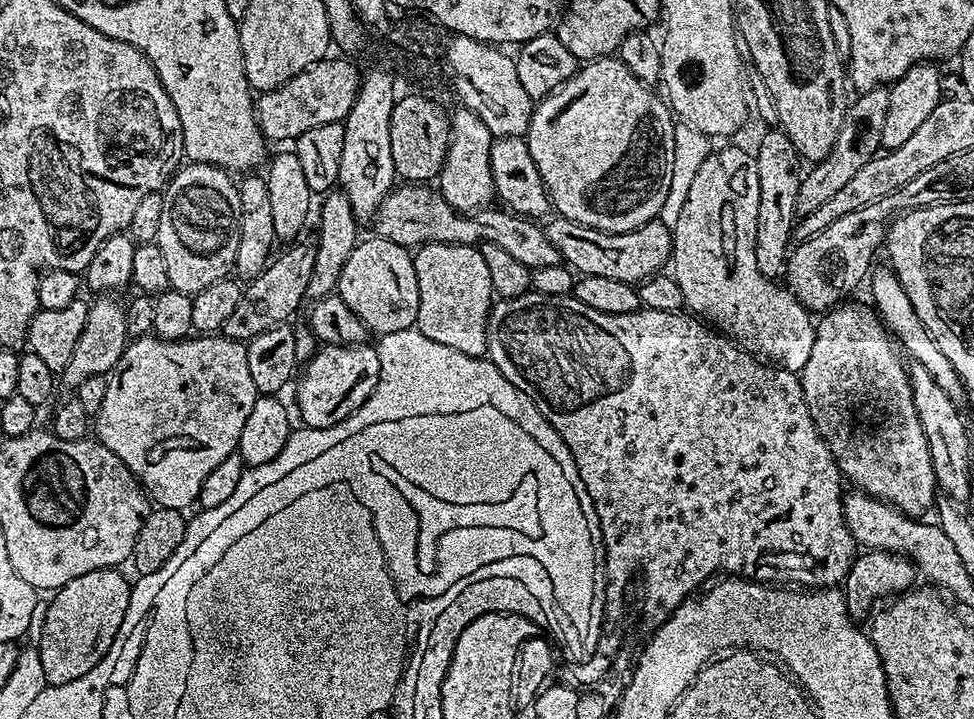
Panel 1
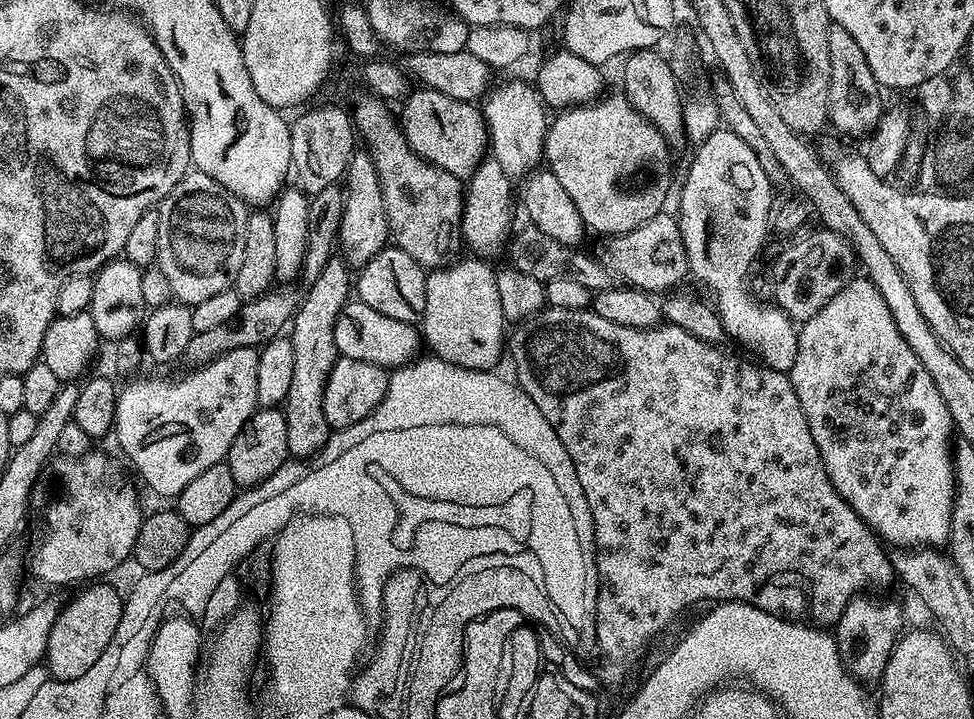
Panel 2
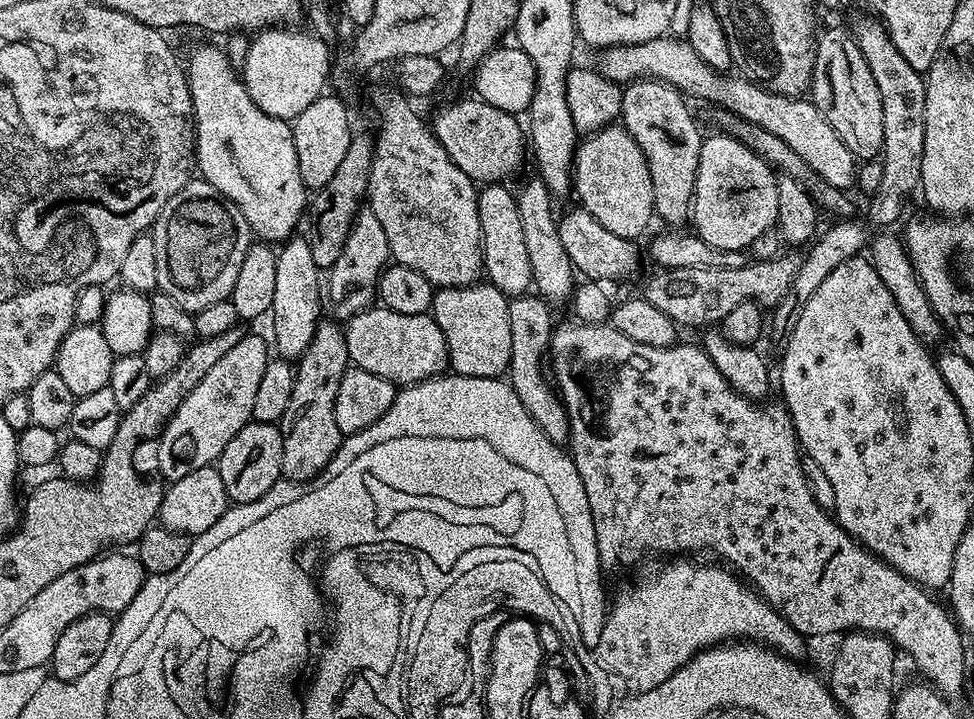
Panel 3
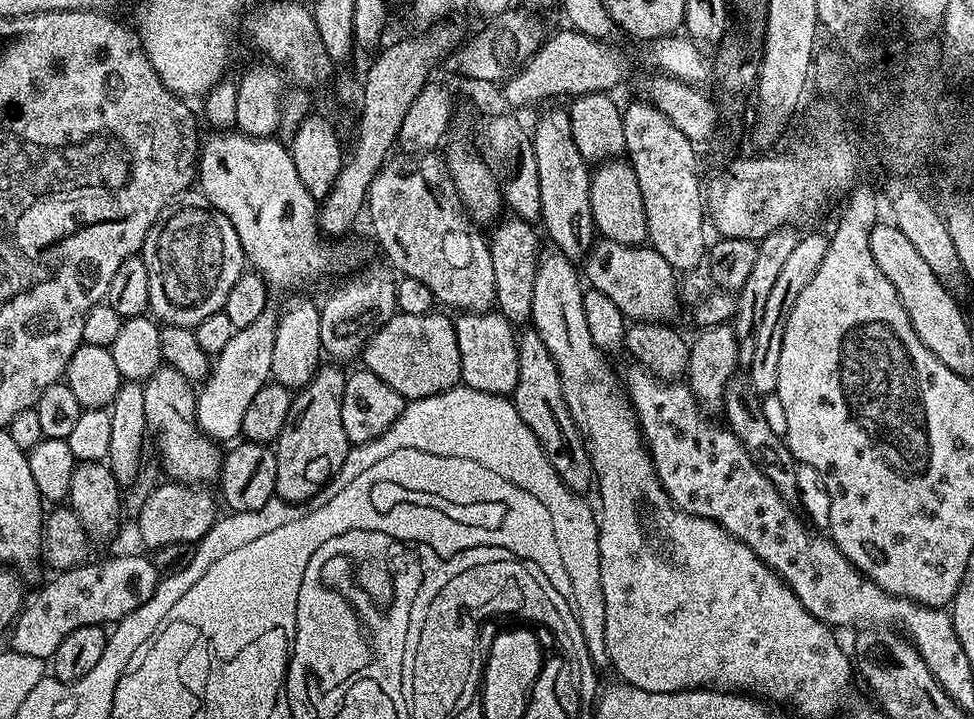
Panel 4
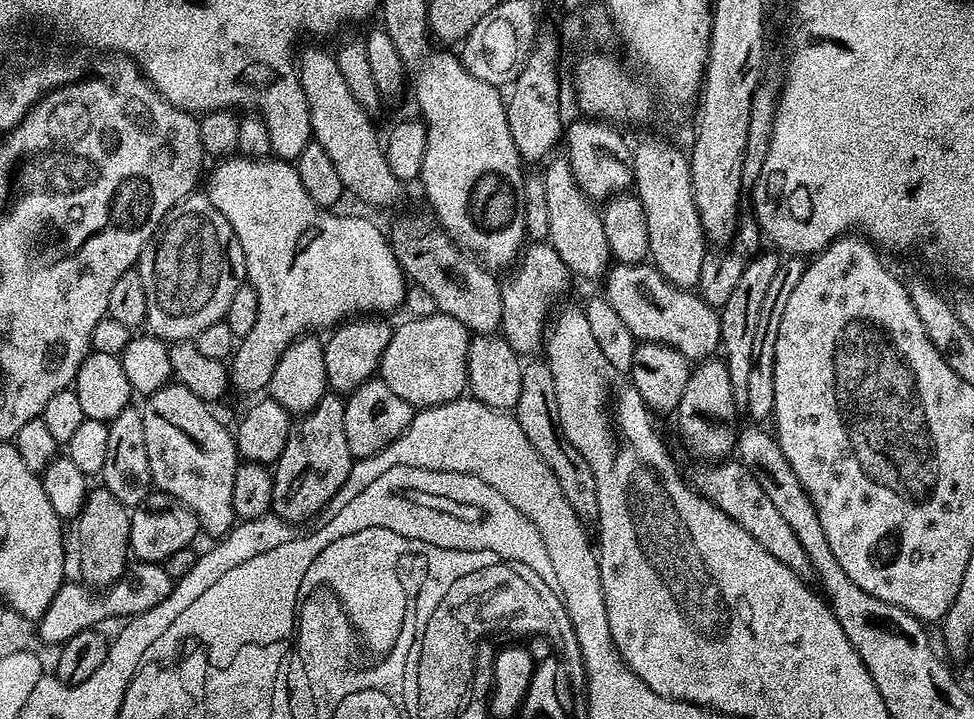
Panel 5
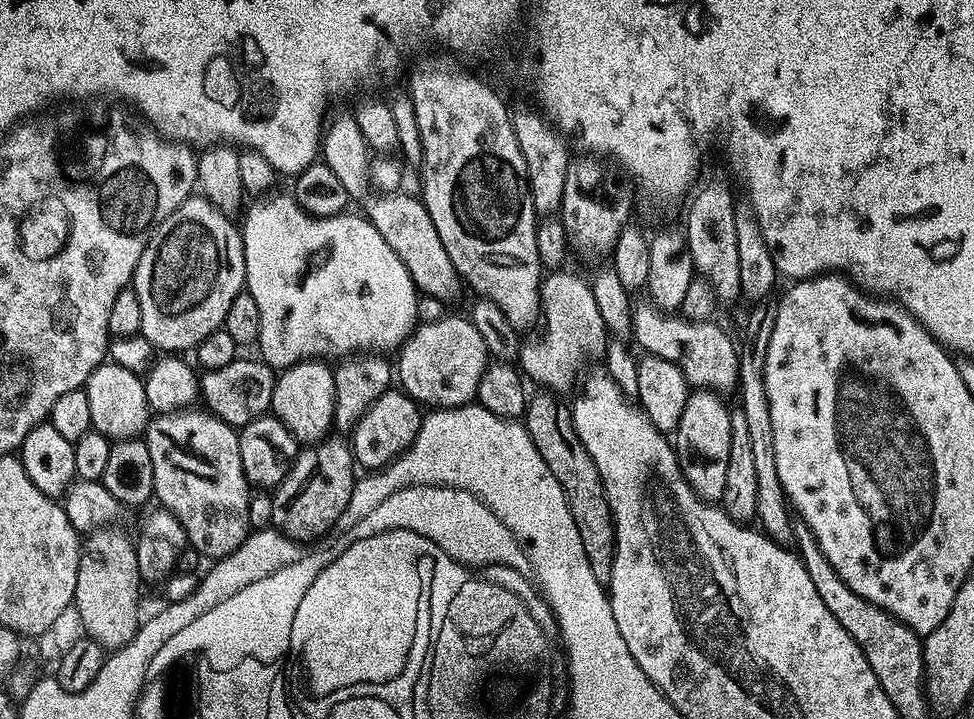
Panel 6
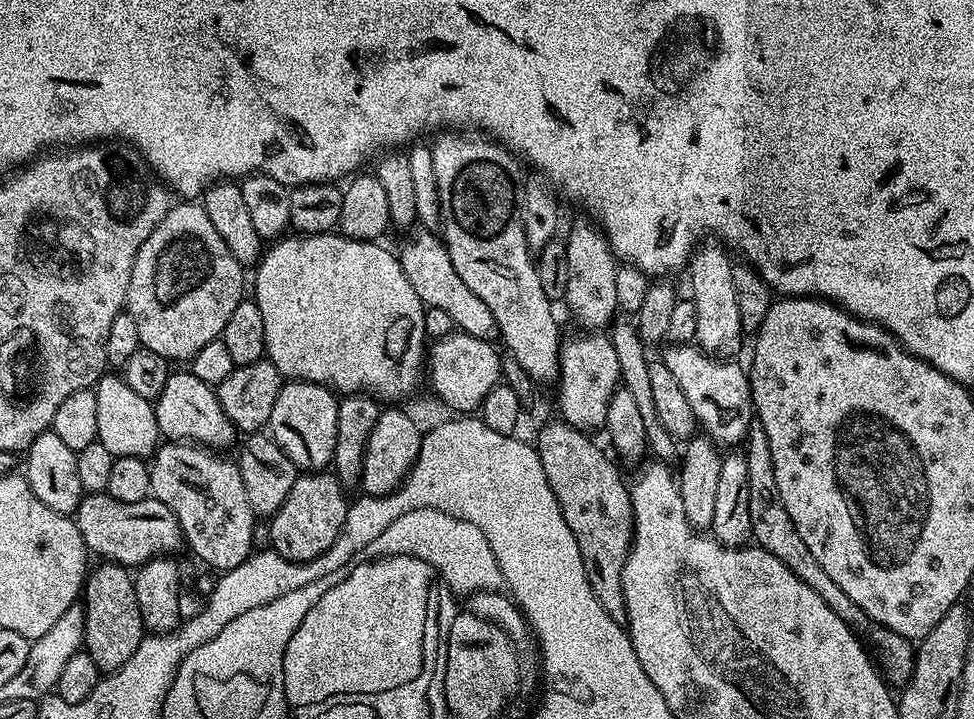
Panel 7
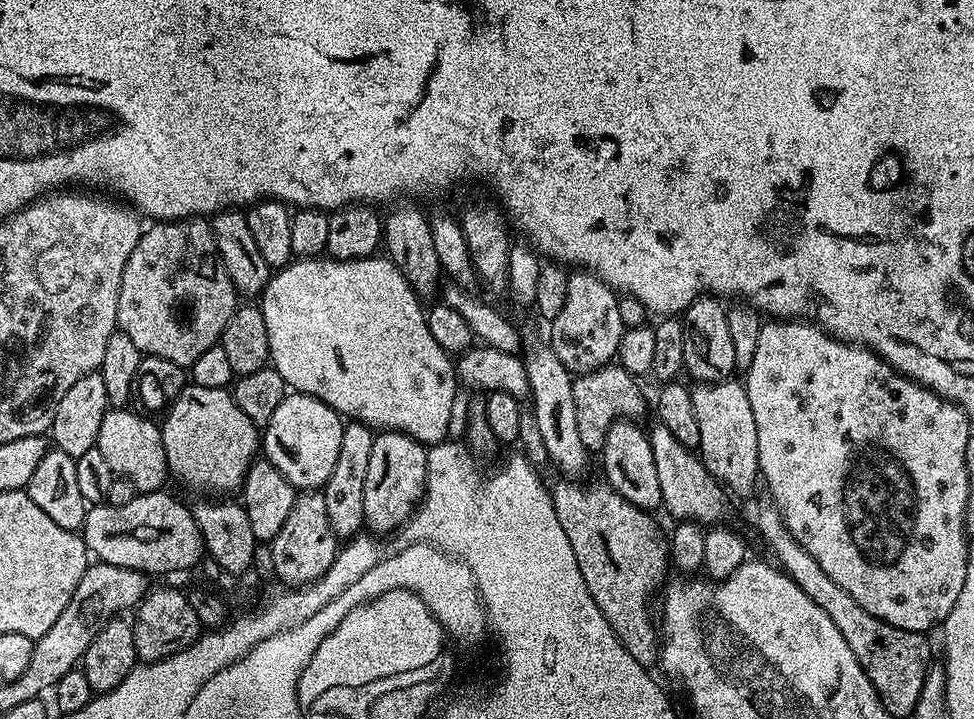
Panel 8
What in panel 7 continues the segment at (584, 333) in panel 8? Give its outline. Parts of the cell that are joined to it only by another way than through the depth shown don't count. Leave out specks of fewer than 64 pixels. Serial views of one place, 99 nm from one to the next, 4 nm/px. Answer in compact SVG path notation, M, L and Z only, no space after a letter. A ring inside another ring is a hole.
M591 219L576 220L564 240L566 246L566 290L563 303L576 316L581 316L592 330L604 330L613 323L617 315L614 278L618 261L608 244L608 238Z

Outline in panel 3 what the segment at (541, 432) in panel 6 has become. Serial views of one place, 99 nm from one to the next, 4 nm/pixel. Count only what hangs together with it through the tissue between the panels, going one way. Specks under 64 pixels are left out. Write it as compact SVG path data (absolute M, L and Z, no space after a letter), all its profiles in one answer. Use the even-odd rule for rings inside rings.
M525 294L511 297L508 301L508 309L510 310L510 350L512 351L508 372L514 394L518 394L518 402L526 406L526 414L534 418L534 422L540 427L542 434L550 438L550 442L561 446L567 445L568 410L553 381L546 375L546 353L549 351L554 331L553 305L539 294Z

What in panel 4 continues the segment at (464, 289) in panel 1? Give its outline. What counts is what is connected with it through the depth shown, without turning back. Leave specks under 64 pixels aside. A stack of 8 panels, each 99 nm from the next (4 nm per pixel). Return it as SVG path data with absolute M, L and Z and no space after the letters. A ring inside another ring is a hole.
M498 310L465 312L455 317L454 323L463 387L511 397L514 386L518 386L518 340L513 325Z

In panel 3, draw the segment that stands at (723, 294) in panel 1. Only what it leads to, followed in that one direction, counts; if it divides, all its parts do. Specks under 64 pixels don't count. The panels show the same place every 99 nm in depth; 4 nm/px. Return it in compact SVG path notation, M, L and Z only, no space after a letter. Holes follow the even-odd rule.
M717 134L700 146L696 189L692 195L690 224L695 235L720 252L744 252L754 238L769 231L778 214L777 173L774 168L732 136Z

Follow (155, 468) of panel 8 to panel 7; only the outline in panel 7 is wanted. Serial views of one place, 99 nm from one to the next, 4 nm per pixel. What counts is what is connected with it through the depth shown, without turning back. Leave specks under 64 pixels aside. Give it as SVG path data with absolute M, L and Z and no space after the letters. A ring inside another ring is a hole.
M105 374L96 381L94 391L98 398L97 441L106 446L114 457L148 458L161 443L160 427L156 421L156 409L151 399L143 396L139 387L127 384L123 375Z

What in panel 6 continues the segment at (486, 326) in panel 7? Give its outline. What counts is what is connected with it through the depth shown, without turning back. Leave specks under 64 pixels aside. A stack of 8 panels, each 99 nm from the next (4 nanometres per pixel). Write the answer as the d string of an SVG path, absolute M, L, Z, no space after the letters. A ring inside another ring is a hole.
M404 190L371 195L364 200L363 215L374 226L374 230L378 230L378 234L382 234L382 238L386 238L390 250L394 250L394 254L398 254L398 258L402 258L402 266L406 266L417 293L433 296L445 302L458 299L460 288L462 289L460 275L454 262L450 262L450 254L446 254L446 246L442 246L442 238L438 238L438 230L434 230L434 222L430 222L430 214L426 210L423 199L416 197L415 200L414 197L407 196Z

